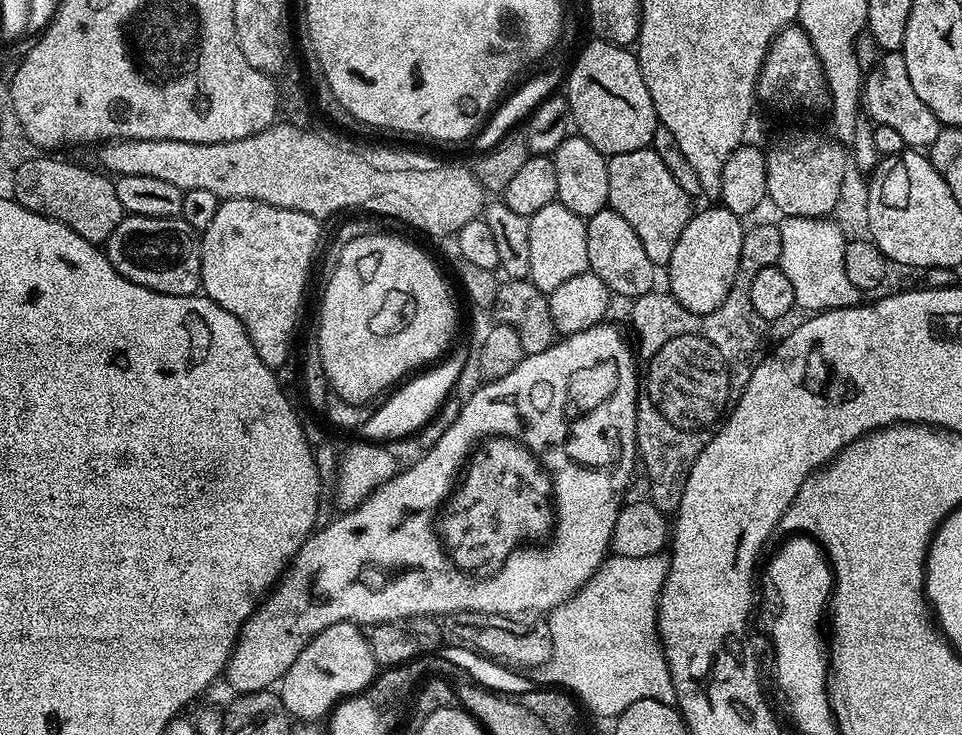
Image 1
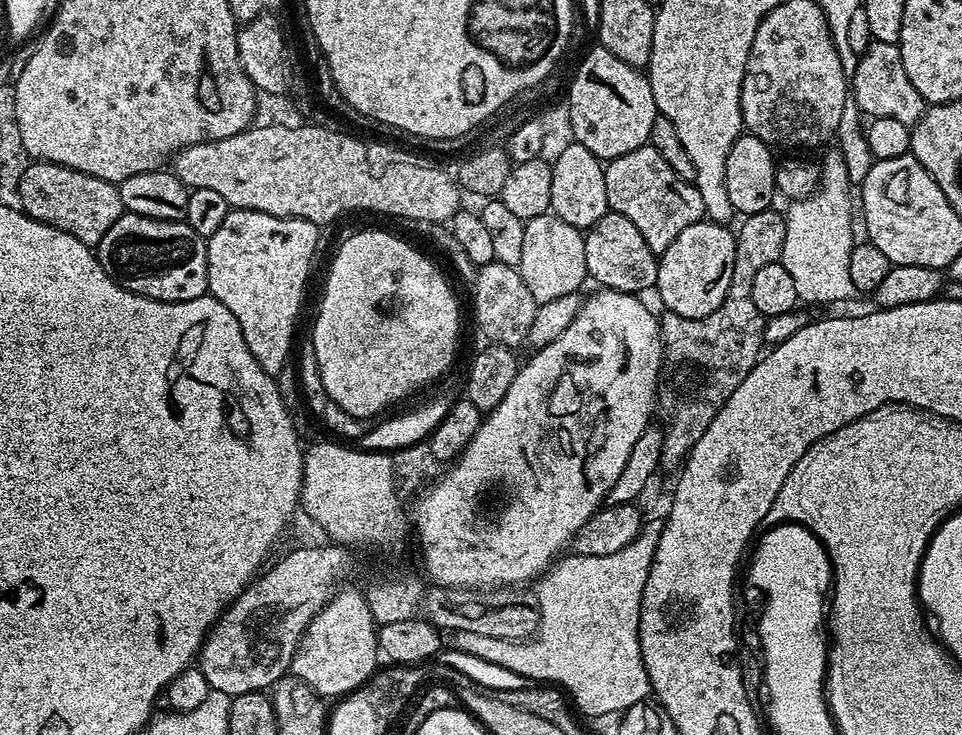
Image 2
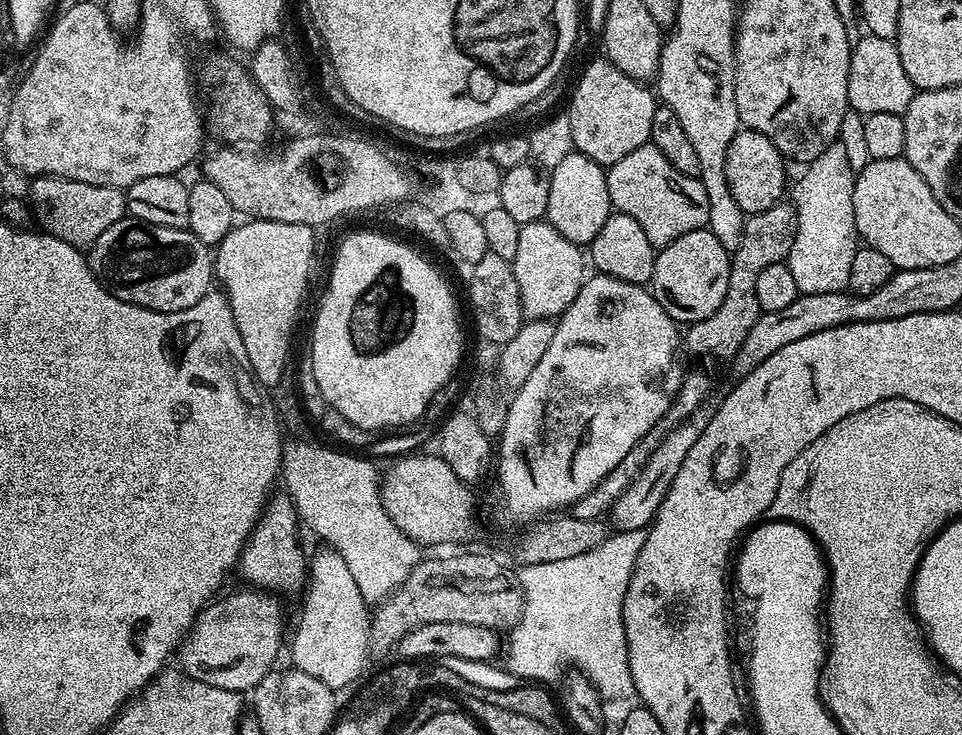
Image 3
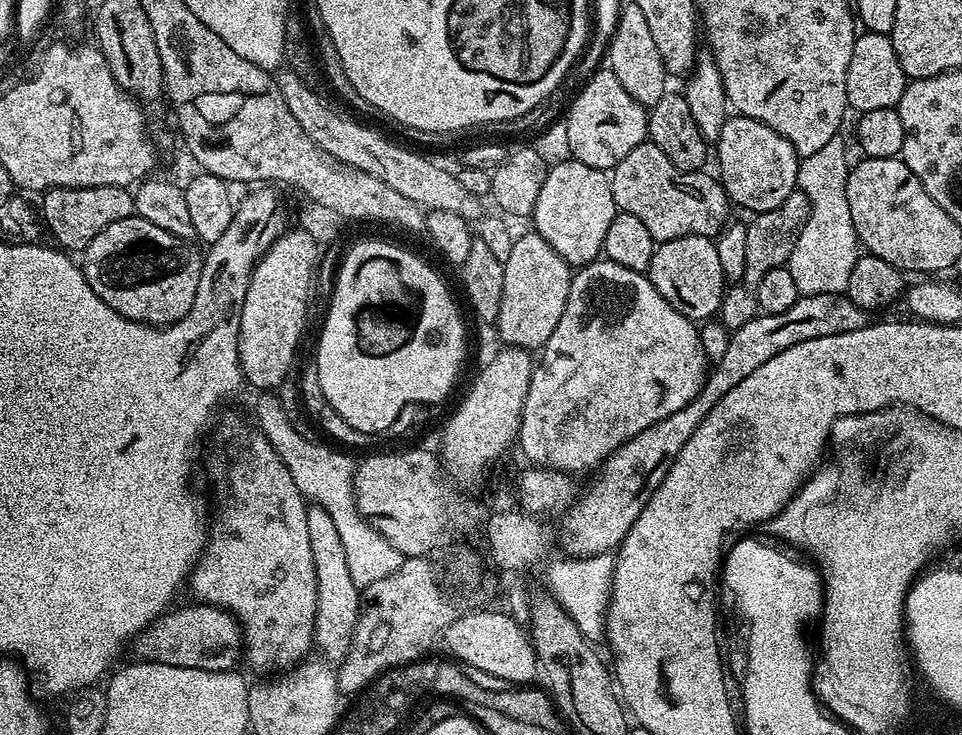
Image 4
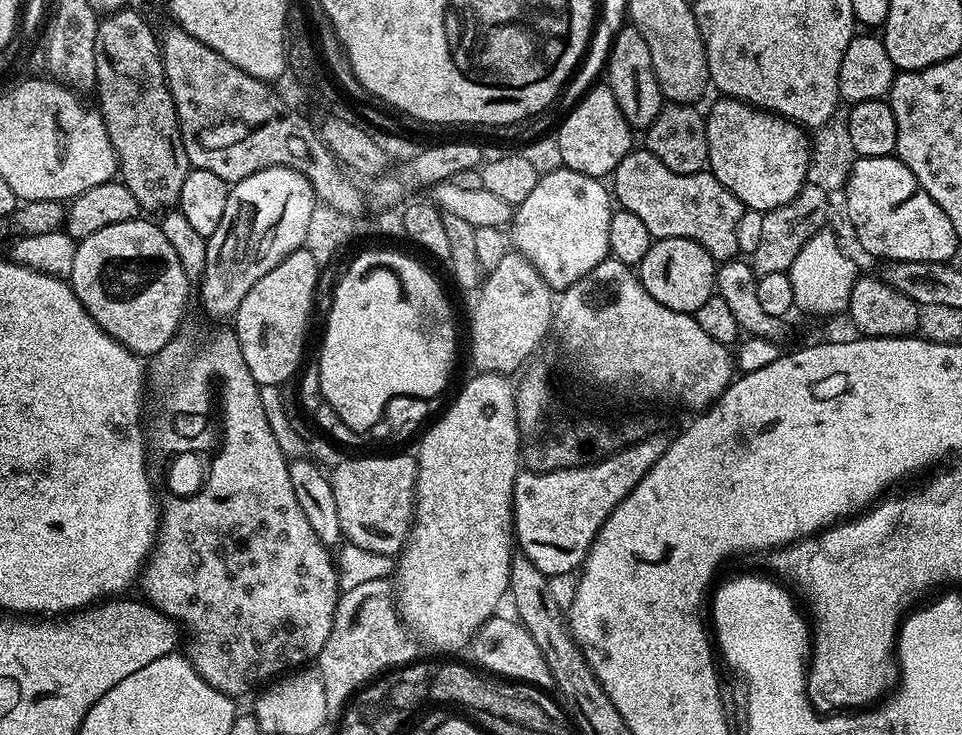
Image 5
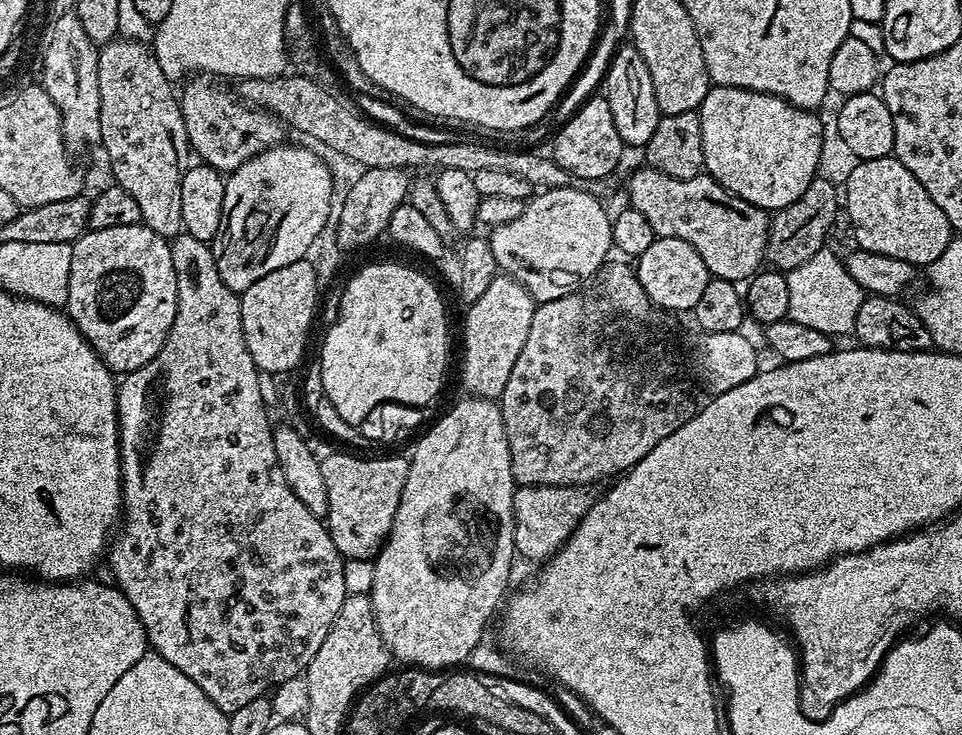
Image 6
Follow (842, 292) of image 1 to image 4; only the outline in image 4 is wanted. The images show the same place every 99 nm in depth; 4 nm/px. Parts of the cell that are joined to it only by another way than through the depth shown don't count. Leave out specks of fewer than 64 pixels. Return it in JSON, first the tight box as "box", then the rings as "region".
{"box":[786,138,858,296],"region":[[[837,138],[826,142],[822,150],[801,159],[798,166],[796,187],[808,196],[812,213],[808,215],[806,226],[802,226],[802,234],[798,234],[798,242],[794,242],[786,267],[801,296],[817,296],[823,292],[834,294],[843,289],[846,280],[843,275],[836,276],[836,264],[841,270],[852,268],[858,255],[857,249],[852,249],[852,244],[857,243],[856,231],[851,223],[846,222],[846,182],[850,159],[842,140]]]}

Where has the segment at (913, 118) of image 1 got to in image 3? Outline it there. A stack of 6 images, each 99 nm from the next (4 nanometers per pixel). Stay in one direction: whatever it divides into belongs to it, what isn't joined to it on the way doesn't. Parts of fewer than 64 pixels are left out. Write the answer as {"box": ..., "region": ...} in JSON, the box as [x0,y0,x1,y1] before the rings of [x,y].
{"box":[848,34,917,117],"region":[[[864,34],[860,41],[857,39],[853,43],[848,71],[848,106],[853,113],[860,112],[861,117],[870,114],[903,114],[917,91],[910,82],[910,74],[906,74],[902,67],[895,40]]]}

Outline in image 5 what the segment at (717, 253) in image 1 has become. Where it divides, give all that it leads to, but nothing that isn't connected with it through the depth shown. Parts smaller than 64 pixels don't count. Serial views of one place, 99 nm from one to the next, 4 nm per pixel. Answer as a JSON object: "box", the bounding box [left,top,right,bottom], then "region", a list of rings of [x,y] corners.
{"box":[638,238,717,314],"region":[[[690,238],[653,239],[646,258],[638,265],[638,275],[642,286],[662,306],[694,314],[716,291],[717,261],[698,242]]]}

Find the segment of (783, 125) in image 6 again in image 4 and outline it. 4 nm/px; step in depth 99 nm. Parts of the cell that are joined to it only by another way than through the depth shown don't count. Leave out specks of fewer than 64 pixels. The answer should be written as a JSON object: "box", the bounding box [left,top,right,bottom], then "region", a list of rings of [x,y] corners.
{"box":[714,114,801,214],"region":[[[732,114],[725,119],[722,130],[714,141],[714,160],[720,163],[718,179],[724,185],[729,201],[735,207],[737,204],[738,207],[745,208],[748,214],[774,210],[774,206],[782,206],[782,202],[786,202],[786,198],[790,198],[790,194],[797,191],[796,179],[801,158],[796,155],[794,146],[786,138],[782,138],[782,134],[754,118]]]}

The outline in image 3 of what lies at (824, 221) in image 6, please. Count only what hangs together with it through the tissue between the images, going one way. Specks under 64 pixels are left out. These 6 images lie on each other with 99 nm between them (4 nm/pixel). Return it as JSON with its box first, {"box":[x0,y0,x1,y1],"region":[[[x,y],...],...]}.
{"box":[682,202,796,362],"region":[[[781,202],[770,206],[770,210],[751,213],[745,219],[742,230],[742,242],[738,242],[736,251],[731,253],[730,282],[726,286],[726,298],[722,298],[722,306],[710,314],[710,318],[702,318],[698,322],[687,325],[682,336],[682,344],[696,356],[717,356],[724,362],[731,361],[736,351],[746,342],[746,334],[750,334],[750,326],[758,322],[762,315],[758,306],[758,294],[754,294],[754,285],[758,274],[766,266],[783,264],[787,261],[790,250],[794,246],[796,233],[796,209],[791,203]]]}

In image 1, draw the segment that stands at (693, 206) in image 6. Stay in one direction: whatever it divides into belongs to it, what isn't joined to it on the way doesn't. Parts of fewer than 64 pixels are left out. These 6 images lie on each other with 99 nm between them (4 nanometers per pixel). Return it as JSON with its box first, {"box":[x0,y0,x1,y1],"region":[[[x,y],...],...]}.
{"box":[607,146,694,266],"region":[[[650,146],[609,156],[607,162],[610,178],[608,207],[622,214],[622,218],[634,226],[634,234],[642,238],[642,247],[646,249],[650,262],[666,266],[670,262],[670,254],[674,254],[674,245],[678,243],[678,238],[682,238],[682,230],[686,230],[694,215],[693,197],[682,190],[678,182],[674,182],[674,174],[666,170],[666,162],[662,162]]]}

